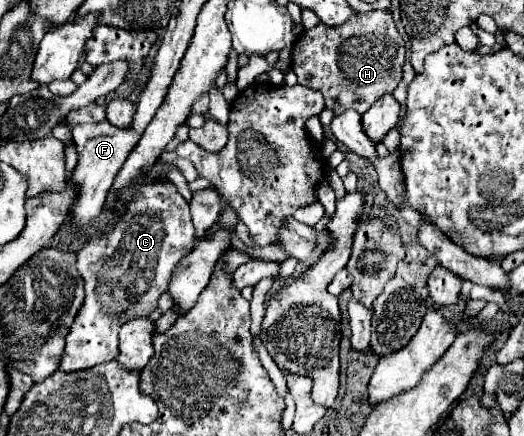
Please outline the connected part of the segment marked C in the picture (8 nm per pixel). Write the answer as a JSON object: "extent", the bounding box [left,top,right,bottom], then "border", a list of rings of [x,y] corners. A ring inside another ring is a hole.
{"extent":[60,179,196,373],"border":[[[168,179],[140,185],[118,219],[110,231],[86,239],[76,253],[76,269],[86,283],[86,299],[66,335],[60,371],[72,373],[114,361],[120,353],[120,327],[130,319],[148,317],[158,307],[158,297],[168,289],[174,267],[196,245],[188,203]]]}

